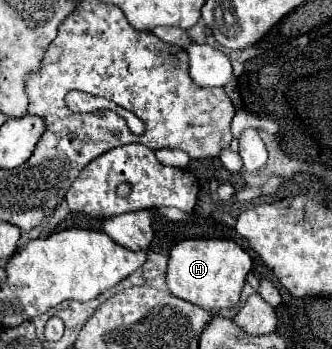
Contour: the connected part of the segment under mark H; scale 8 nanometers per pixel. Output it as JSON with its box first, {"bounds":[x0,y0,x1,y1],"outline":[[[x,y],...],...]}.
{"bounds":[166,239,250,314],"outline":[[[186,239],[178,242],[170,252],[166,284],[176,298],[202,306],[212,314],[224,314],[238,306],[240,292],[250,268],[250,256],[232,240]]]}

